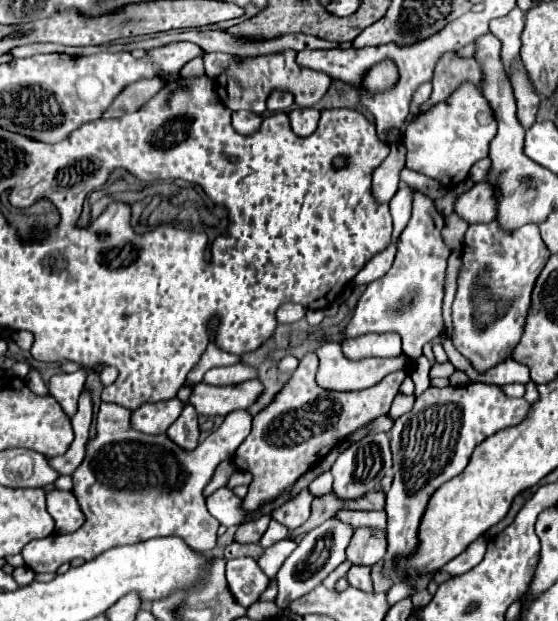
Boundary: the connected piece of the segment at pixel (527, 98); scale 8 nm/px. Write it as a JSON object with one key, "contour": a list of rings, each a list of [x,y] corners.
{"contour":[[[517,58],[517,64],[513,64],[511,84],[517,100],[517,118],[523,124],[523,128],[529,128],[529,124],[535,122],[539,96],[537,92],[533,92],[533,84],[529,84],[529,76],[525,76],[525,66],[521,64],[521,58]]]}

